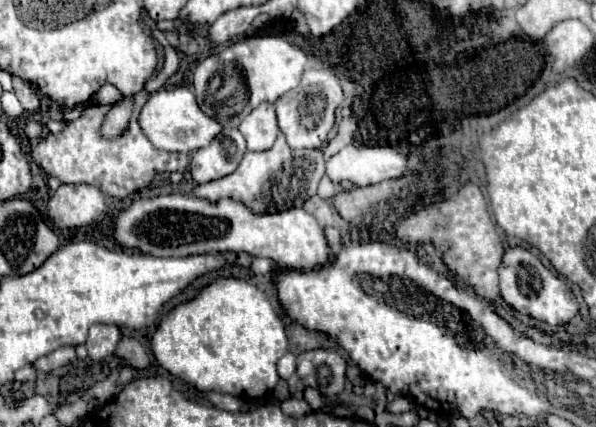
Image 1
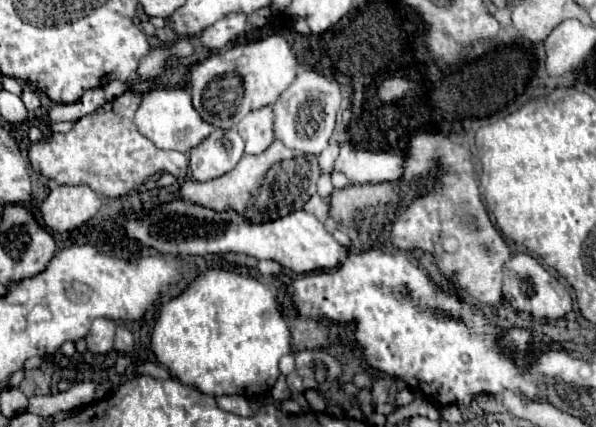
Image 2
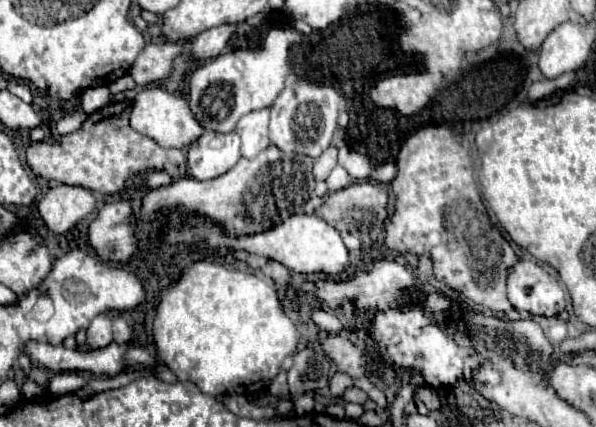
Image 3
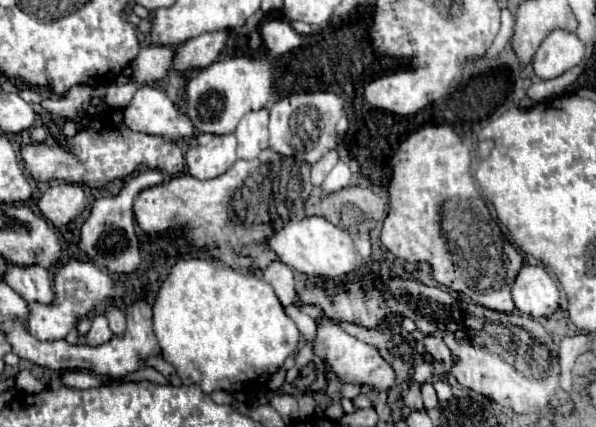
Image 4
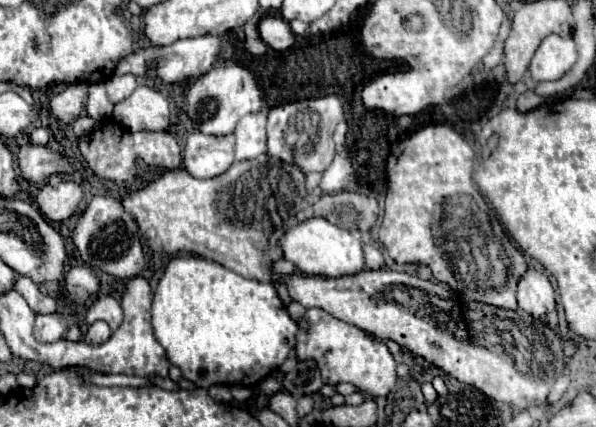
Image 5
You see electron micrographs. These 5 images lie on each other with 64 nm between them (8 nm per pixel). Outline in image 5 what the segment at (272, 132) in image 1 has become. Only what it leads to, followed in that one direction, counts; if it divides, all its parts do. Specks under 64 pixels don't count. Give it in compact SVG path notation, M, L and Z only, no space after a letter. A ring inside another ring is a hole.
M266 110L244 116L236 130L236 160L254 160L266 152Z

